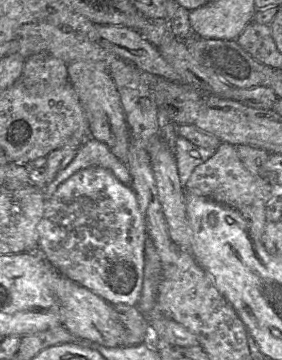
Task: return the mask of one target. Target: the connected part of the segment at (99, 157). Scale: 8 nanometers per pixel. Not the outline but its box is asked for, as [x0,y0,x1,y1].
[42,136,132,202]

